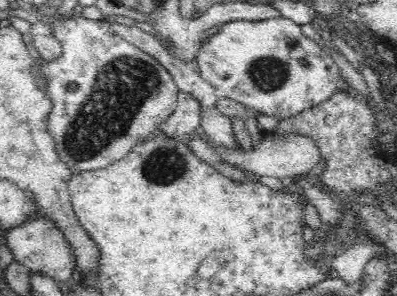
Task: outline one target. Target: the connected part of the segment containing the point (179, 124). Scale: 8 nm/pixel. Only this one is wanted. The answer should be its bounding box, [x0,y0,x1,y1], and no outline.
[158,91,201,140]

